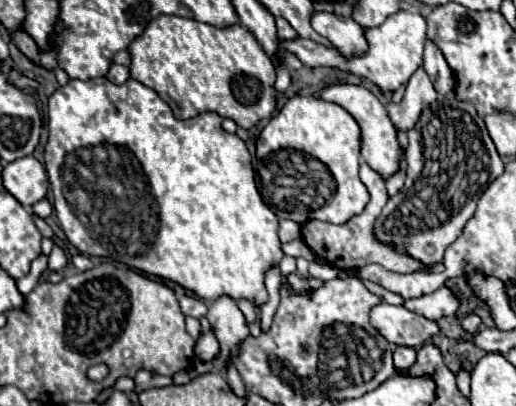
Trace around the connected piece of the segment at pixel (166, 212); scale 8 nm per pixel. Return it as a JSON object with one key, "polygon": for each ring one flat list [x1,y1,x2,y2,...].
{"polygon":[[94,78,94,80,70,80,66,86,58,88,48,100,48,116,50,116,50,136,44,150,44,166,46,174,54,192,54,208,60,220,62,230,66,232,68,240,88,256,102,256,126,264,128,268,142,270,146,274,158,276,162,280,170,280,180,284,182,288,194,292,202,300,216,300,220,296,230,296,232,300,250,300,254,306,262,306,268,300,268,292,264,286,264,276,272,266,278,266,284,252,282,242,278,238,278,218,260,198,256,188,255,170,252,157,246,144,236,136,222,130,222,118,214,112,206,112,202,116,190,120,176,120,170,106,148,86,130,78,126,84,118,86,108,78]]}

